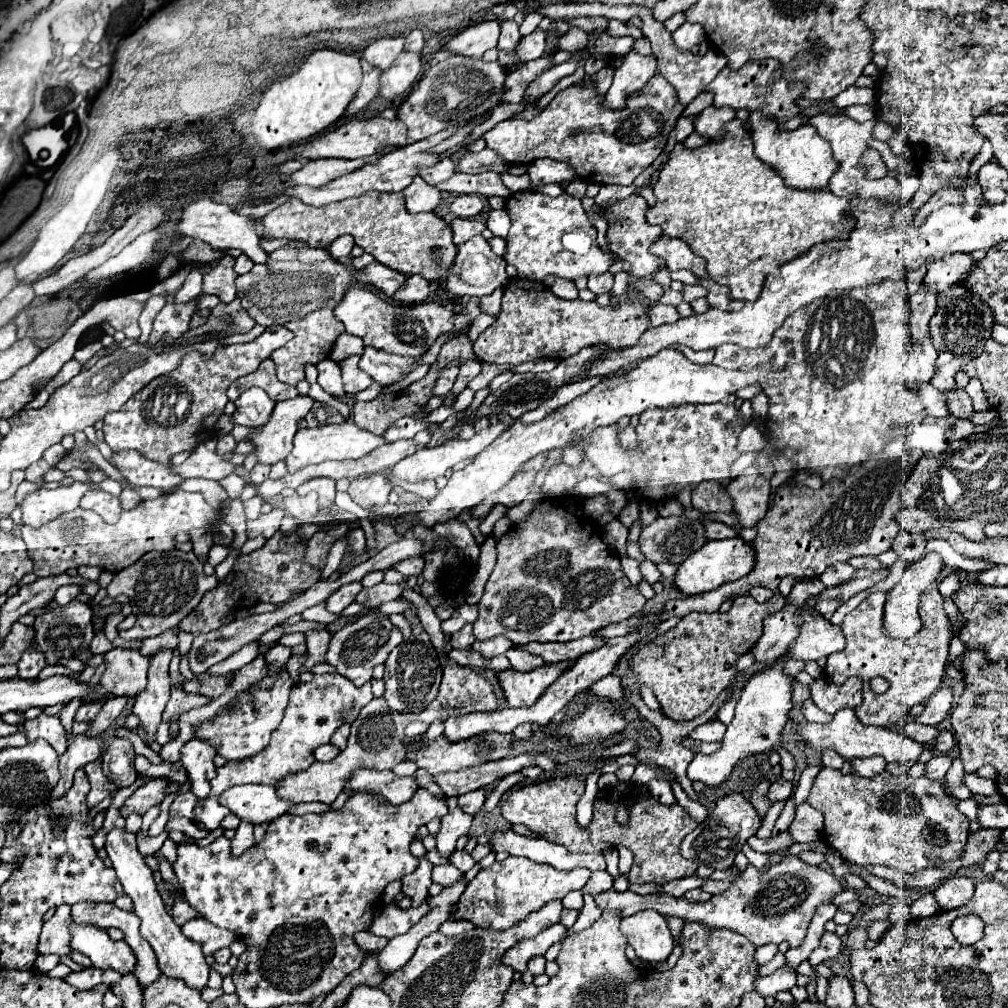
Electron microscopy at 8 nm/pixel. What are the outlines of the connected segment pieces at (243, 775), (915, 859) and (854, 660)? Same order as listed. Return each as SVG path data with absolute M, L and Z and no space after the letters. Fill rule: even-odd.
M315 675L315 679L311 683L297 683L291 689L285 717L271 735L271 743L255 757L249 757L243 761L227 761L223 767L217 767L217 775L211 781L209 797L205 797L203 801L195 801L193 793L183 793L171 803L169 815L171 817L187 817L197 825L207 827L209 831L217 829L221 825L223 817L227 817L227 813L223 813L223 805L219 805L219 795L223 791L231 789L233 785L277 785L279 781L283 781L283 777L299 773L303 769L309 769L311 763L315 761L313 751L317 747L329 743L331 735L343 723L353 723L357 719L359 711L371 699L373 699L371 683L367 683L363 687L355 687L343 675ZM197 805L201 805L199 815L195 815Z
M823 767L811 787L807 803L819 809L825 817L823 837L843 859L859 865L887 865L905 873L919 873L927 865L943 865L943 861L955 861L963 855L969 837L969 819L955 807L955 801L943 791L939 781L927 781L927 777L891 775L883 771L875 777L843 775L837 769Z
M929 587L921 598L919 614L923 621L923 629L913 639L893 639L883 633L883 605L887 601L885 591L871 593L855 611L851 611L843 623L843 635L847 639L847 647L839 653L831 653L827 657L825 675L835 685L843 685L847 677L859 675L863 679L863 703L855 707L855 713L863 725L877 725L877 727L891 727L899 719L903 719L913 705L925 703L935 689L941 687L947 657L949 657L949 643L953 637L953 629L949 617L943 609L943 597L938 587ZM881 675L889 681L889 689L883 695L875 695L869 689L871 677Z

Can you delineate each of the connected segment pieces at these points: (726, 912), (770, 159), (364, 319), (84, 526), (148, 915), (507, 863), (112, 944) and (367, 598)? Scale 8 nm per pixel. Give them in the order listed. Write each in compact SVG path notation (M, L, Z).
M787 855L783 861L771 865L765 871L749 865L731 887L721 893L713 895L705 903L689 903L685 897L671 897L671 895L635 895L631 891L601 891L593 895L599 909L615 909L621 917L629 917L643 909L655 909L661 915L681 917L683 921L703 921L705 925L715 925L721 929L731 929L735 933L745 935L753 945L767 945L767 943L789 943L789 947L799 947L807 935L807 927L817 911L819 905L831 903L837 893L845 891L843 883L833 875L823 871L821 867L813 867L803 863L799 857Z
M755 109L755 113L751 113L749 117L749 125L755 143L755 155L761 161L773 165L789 187L797 187L797 189L827 187L827 181L835 173L837 163L831 157L831 147L827 145L827 141L823 141L823 137L819 137L819 133L811 129L810 124L793 131L779 129L779 125L771 121L771 117L763 117L763 113Z
M353 283L347 287L343 299L335 307L335 317L345 325L345 331L349 335L361 337L365 345L387 353L417 357L425 353L441 333L453 329L455 309L441 303L395 305L393 301L387 301L383 295L371 291L369 287Z
M175 489L173 493L163 493L157 499L141 501L133 509L121 513L121 519L113 525L107 525L99 515L87 509L73 509L59 515L39 529L23 527L21 537L27 545L27 553L33 559L33 573L37 577L61 575L71 567L95 565L109 573L119 573L121 569L133 565L147 551L171 551L175 549L175 537L179 533L189 533L193 529L215 531L221 525L227 525L223 513L213 509L201 493L187 493Z
M113 827L107 833L105 851L113 863L113 869L119 877L121 885L123 885L123 891L133 899L133 907L135 907L133 911L141 919L141 935L151 943L155 955L157 955L161 973L167 977L183 979L187 987L203 991L207 987L207 979L209 979L209 965L201 951L201 945L191 941L189 937L183 937L181 927L173 921L173 917L165 909L163 899L157 889L157 883L153 879L153 871L147 867L147 863L143 861L143 855L137 851L135 833L129 833L123 827Z
M507 857L505 861L495 861L489 869L481 869L477 877L467 885L459 899L459 911L453 919L473 921L477 927L489 929L507 929L519 921L523 921L531 911L541 909L545 903L553 899L563 899L569 891L583 889L589 881L589 869L571 869L559 871L551 865L533 863L525 857Z
M67 921L71 931L71 951L83 953L97 969L115 969L119 973L131 973L135 969L135 955L125 941L113 941L105 929L93 923Z
M381 581L379 585L375 585L371 589L361 589L361 593L357 593L355 601L365 603L369 607L377 607L385 601L399 599L401 593L403 593L403 583L385 583L385 581Z

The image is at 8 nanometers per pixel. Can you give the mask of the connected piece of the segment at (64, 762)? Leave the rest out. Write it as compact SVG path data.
M77 735L75 743L63 753L59 755L59 771L61 771L61 781L57 783L57 787L51 793L51 799L59 799L67 793L67 789L73 785L73 777L75 777L75 769L85 767L91 761L97 761L101 753L101 739L95 737L85 737L85 735Z

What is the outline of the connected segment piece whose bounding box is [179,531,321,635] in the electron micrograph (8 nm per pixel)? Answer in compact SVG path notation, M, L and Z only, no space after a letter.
M281 531L275 533L271 539L267 539L267 543L261 549L249 555L241 555L241 559L235 563L235 569L219 583L219 587L207 591L201 603L179 623L181 631L203 635L219 629L221 627L219 621L229 609L247 609L257 603L281 605L295 593L309 589L313 583L321 579L321 571L303 563L303 553L305 541L301 541L297 533L291 535L285 535Z

